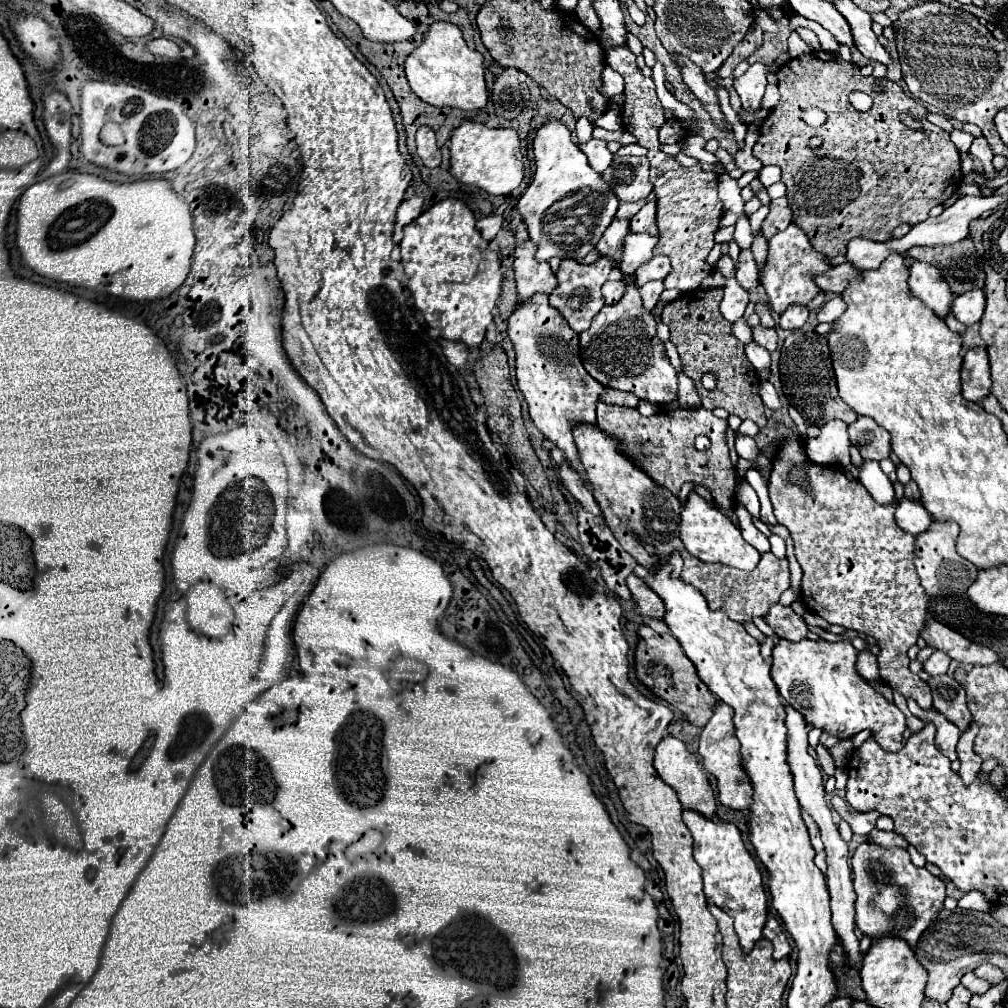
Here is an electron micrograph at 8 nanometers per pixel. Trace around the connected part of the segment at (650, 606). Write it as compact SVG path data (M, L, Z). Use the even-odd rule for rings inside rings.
M635 574L627 576L625 580L629 592L631 592L631 598L637 606L637 612L641 616L649 616L649 618L663 618L665 614L665 606L661 604L661 598L647 588L645 582L641 582L641 578L637 578Z

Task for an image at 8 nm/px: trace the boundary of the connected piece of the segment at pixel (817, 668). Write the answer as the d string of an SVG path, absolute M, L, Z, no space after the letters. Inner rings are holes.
M779 640L773 648L771 678L779 694L803 714L805 722L841 740L869 730L885 752L899 752L905 734L905 716L855 672L857 650L847 642Z

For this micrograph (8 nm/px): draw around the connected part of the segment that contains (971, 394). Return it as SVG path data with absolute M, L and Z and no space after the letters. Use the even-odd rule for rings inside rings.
M985 348L967 350L961 366L961 394L969 402L981 402L991 388L989 356Z

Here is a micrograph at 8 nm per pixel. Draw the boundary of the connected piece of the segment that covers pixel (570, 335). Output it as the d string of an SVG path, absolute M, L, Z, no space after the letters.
M537 294L519 302L507 320L507 336L515 346L517 386L529 404L535 426L563 452L563 458L583 474L571 428L579 422L595 424L597 400L605 388L583 368L579 358L579 336L569 328L563 316L551 308L547 298L547 294Z

